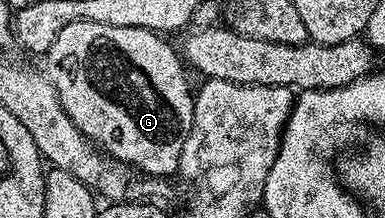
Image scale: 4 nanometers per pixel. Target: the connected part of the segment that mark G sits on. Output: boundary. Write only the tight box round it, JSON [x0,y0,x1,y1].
[44,21,194,179]

